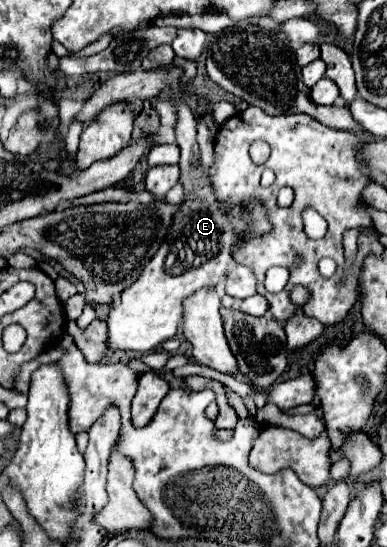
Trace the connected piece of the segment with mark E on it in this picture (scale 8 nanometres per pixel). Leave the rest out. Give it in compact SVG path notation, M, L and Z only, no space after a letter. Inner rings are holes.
M180 99L176 103L178 125L176 141L180 147L180 181L186 191L186 199L178 205L172 225L164 237L164 243L142 269L138 281L122 291L120 303L112 307L108 317L108 347L112 351L130 349L138 353L152 351L164 341L176 335L178 325L184 317L182 301L202 287L214 287L220 277L228 275L232 265L232 247L240 239L252 239L272 231L268 211L264 203L250 199L244 203L224 205L216 201L210 177L200 163L200 149L196 143L196 121L192 109ZM178 273L178 275L172 275Z

